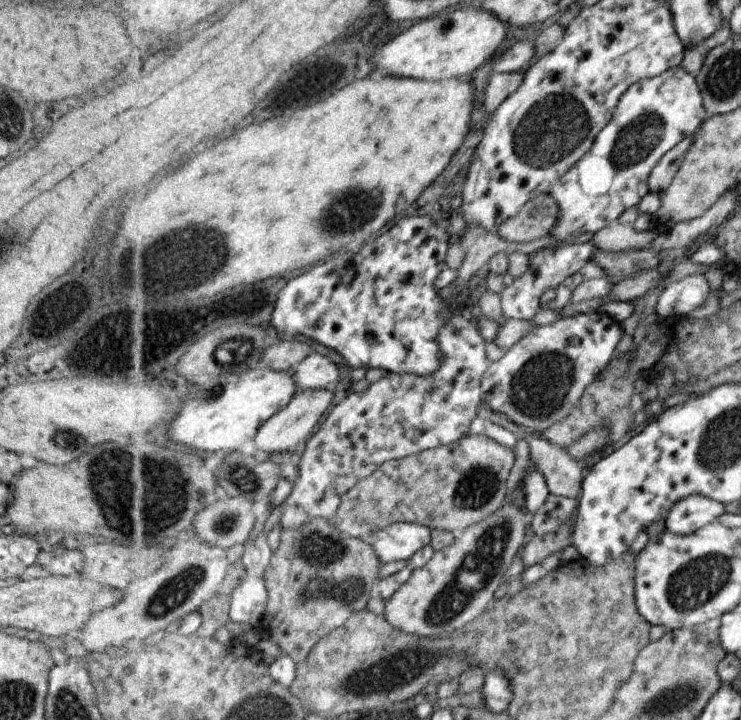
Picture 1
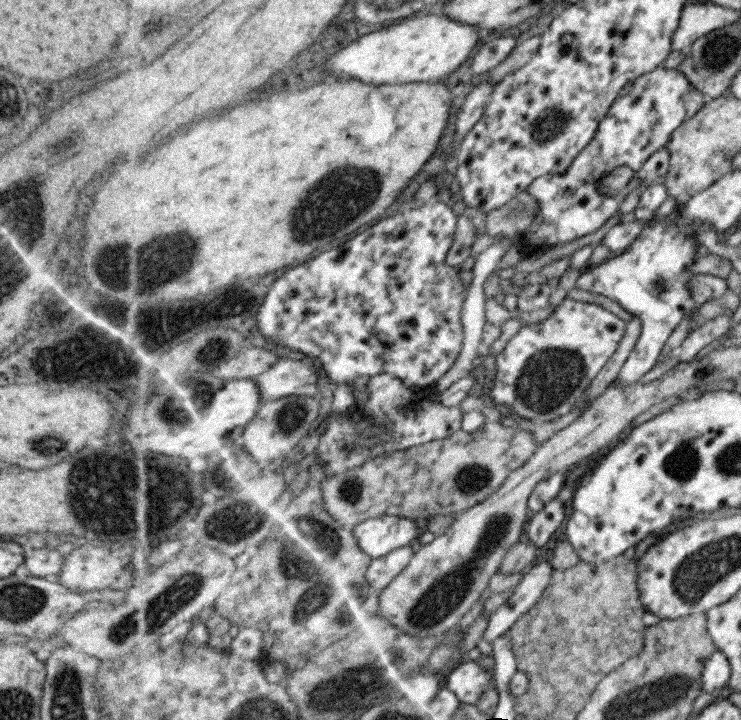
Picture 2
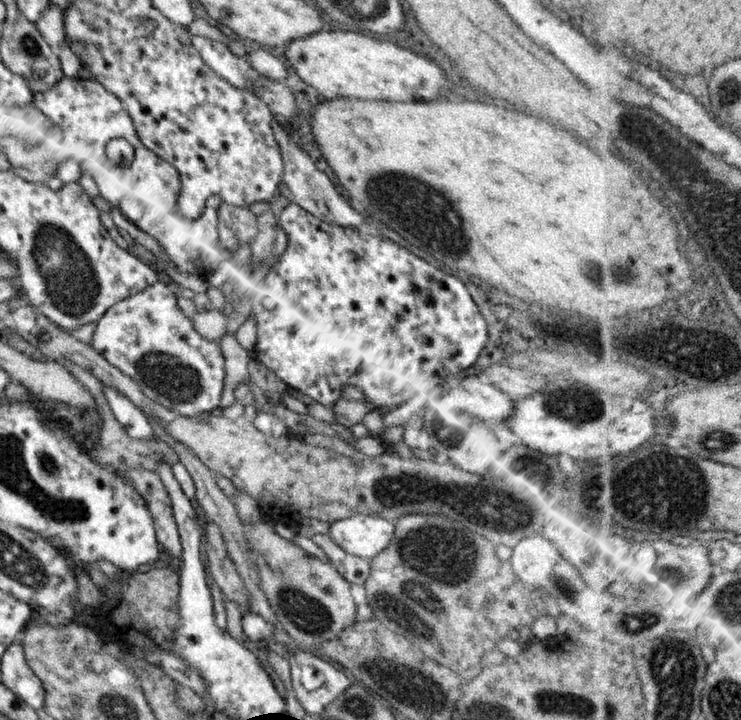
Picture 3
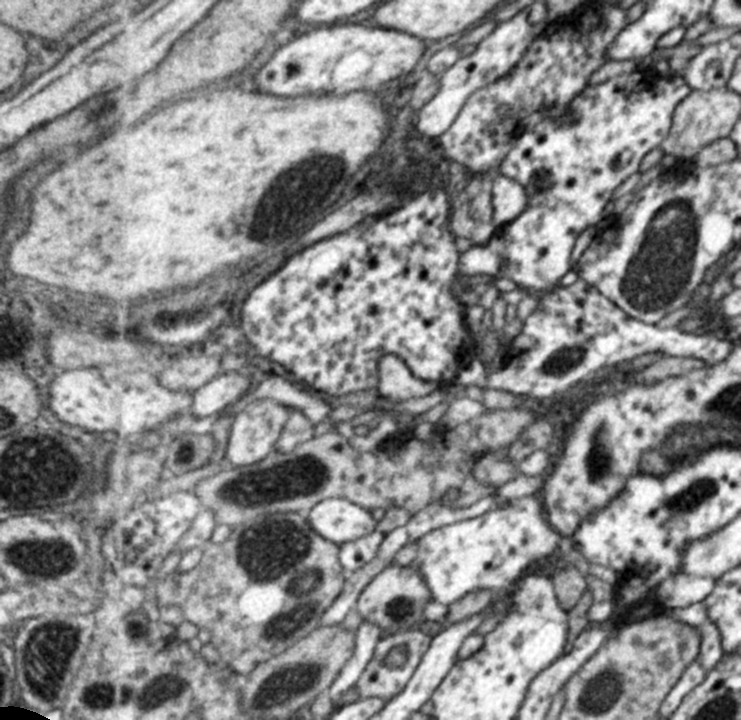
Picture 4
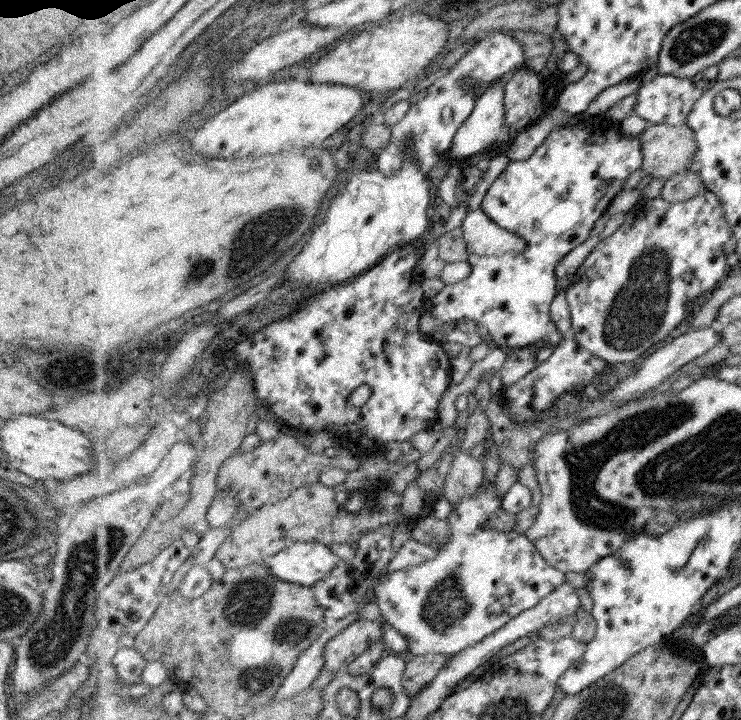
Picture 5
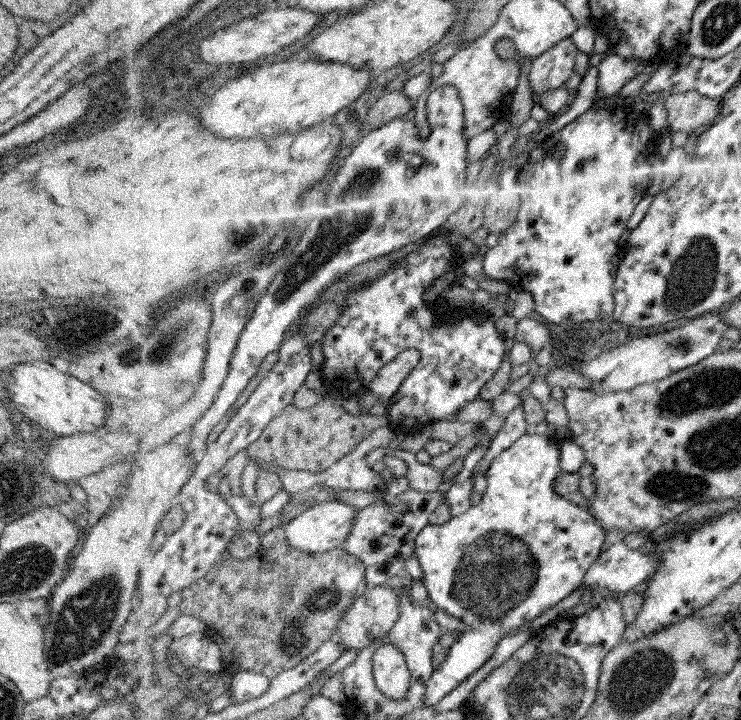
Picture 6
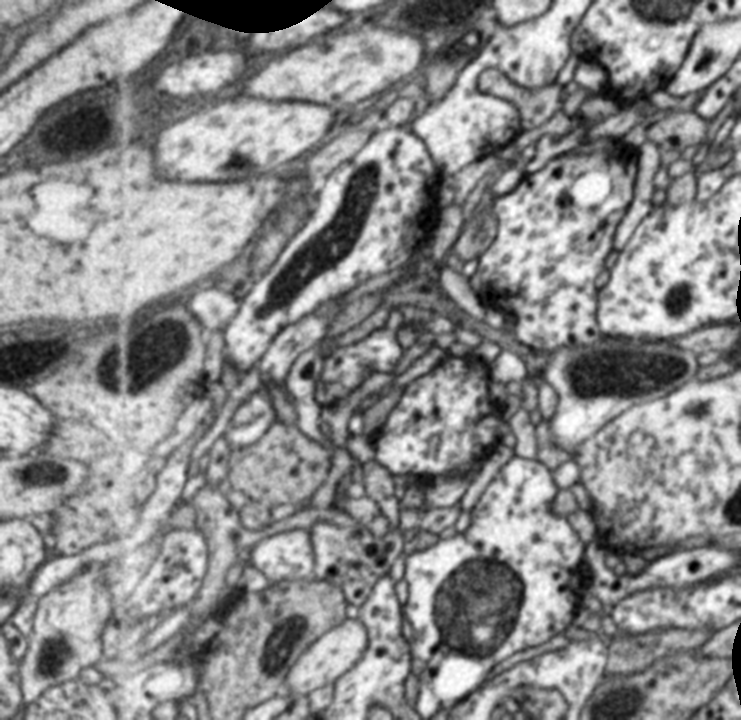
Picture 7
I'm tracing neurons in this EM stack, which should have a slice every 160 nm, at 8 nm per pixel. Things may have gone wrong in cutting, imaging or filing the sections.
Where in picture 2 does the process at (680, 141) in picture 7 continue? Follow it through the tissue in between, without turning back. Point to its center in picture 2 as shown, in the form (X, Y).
(703, 152)

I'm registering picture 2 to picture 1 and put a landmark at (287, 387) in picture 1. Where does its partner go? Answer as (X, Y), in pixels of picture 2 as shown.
(283, 382)

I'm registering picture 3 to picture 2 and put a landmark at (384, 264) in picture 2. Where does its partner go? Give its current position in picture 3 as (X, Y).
(356, 272)

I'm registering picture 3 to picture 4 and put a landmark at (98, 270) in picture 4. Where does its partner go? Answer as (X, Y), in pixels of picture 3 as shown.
(631, 289)

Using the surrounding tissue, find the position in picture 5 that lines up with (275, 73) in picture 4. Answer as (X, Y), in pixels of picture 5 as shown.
(245, 121)

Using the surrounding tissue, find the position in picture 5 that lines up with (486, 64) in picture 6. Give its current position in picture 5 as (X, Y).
(450, 95)

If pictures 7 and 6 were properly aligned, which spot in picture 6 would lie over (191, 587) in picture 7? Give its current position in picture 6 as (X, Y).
(212, 560)

